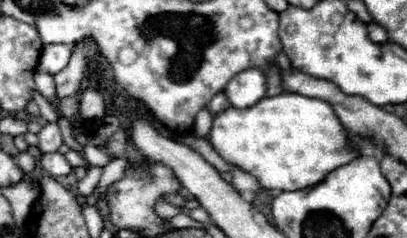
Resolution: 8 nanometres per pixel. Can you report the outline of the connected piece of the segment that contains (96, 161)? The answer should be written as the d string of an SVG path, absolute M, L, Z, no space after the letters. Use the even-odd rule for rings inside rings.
M88 143L88 145L84 147L84 159L86 159L90 165L94 165L94 167L106 167L106 165L108 165L108 153L102 151L102 149L98 149L98 147L92 145L92 143Z

